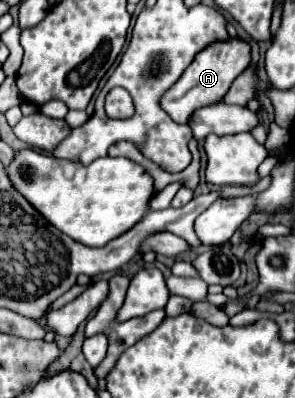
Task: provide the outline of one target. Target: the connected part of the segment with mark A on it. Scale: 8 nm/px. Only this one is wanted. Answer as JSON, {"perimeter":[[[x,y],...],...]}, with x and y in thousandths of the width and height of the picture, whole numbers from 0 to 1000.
{"perimeter":[[[773,98],[705,113],[664,138],[617,193],[542,244],[542,269],[603,309],[637,309],[637,294],[712,259],[739,259],[773,234],[793,198],[847,163],[847,113],[814,98]]]}

